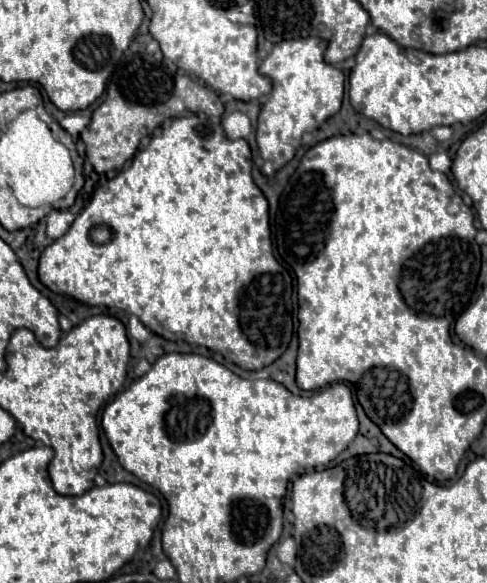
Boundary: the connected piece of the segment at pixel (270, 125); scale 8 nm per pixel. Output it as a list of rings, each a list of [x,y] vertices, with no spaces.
[[[319,37],[283,40],[261,61],[259,71],[273,79],[273,91],[261,107],[257,121],[257,145],[265,159],[265,175],[273,175],[293,159],[303,133],[317,129],[323,121],[341,109],[345,93],[345,75],[341,69],[325,63],[325,43]]]

